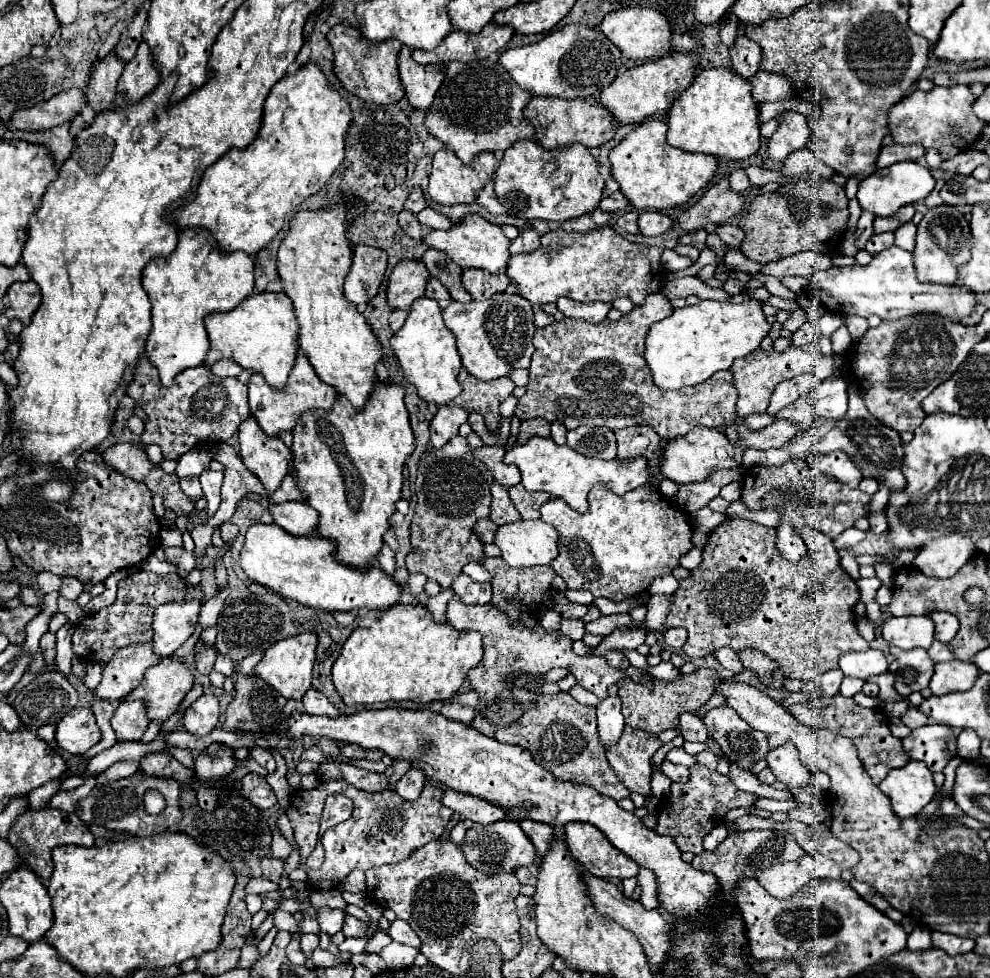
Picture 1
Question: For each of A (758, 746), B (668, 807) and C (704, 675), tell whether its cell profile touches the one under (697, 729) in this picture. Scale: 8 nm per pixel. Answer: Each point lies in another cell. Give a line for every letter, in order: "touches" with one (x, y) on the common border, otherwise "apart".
A: touches (705, 726)
B: apart
C: touches (681, 713)

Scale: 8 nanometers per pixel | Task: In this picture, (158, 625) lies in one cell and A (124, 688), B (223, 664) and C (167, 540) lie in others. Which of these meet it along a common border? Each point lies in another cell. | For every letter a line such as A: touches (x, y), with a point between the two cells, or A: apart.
A: touches (153, 650)
B: apart
C: apart

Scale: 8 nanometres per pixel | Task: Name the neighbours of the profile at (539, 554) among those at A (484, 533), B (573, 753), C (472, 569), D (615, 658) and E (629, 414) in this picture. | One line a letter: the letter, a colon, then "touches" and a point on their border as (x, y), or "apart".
A: touches (495, 534)
B: apart
C: apart
D: apart
E: apart

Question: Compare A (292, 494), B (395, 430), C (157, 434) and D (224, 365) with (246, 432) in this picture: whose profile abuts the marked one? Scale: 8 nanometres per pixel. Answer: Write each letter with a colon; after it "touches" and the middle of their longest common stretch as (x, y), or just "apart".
A: touches (280, 484)
B: touches (292, 453)
C: touches (242, 422)
D: apart

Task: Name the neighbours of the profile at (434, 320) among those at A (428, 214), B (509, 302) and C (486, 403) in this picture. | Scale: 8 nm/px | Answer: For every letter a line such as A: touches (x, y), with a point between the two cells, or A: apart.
A: apart
B: touches (453, 336)
C: touches (459, 384)

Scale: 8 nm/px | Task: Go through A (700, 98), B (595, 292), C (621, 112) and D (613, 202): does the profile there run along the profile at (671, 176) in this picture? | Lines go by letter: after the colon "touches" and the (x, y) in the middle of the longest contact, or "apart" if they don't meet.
A: touches (684, 150)
B: apart
C: touches (646, 119)
D: touches (624, 196)

